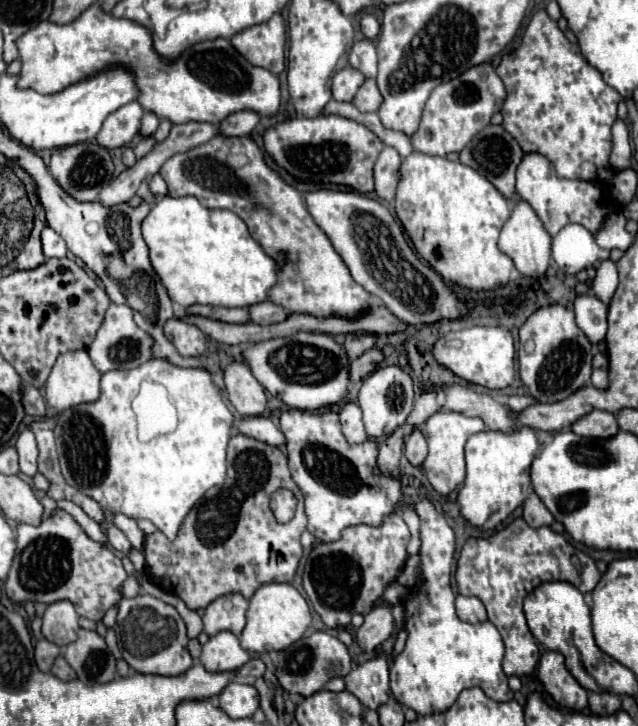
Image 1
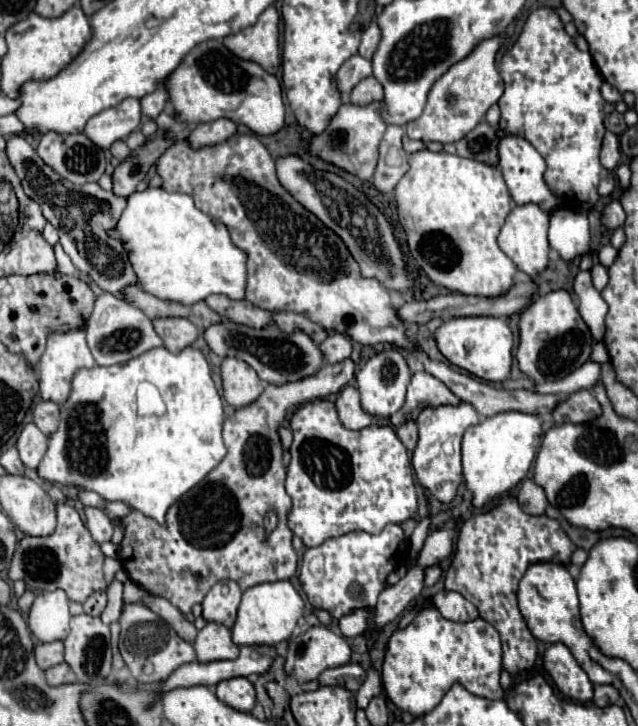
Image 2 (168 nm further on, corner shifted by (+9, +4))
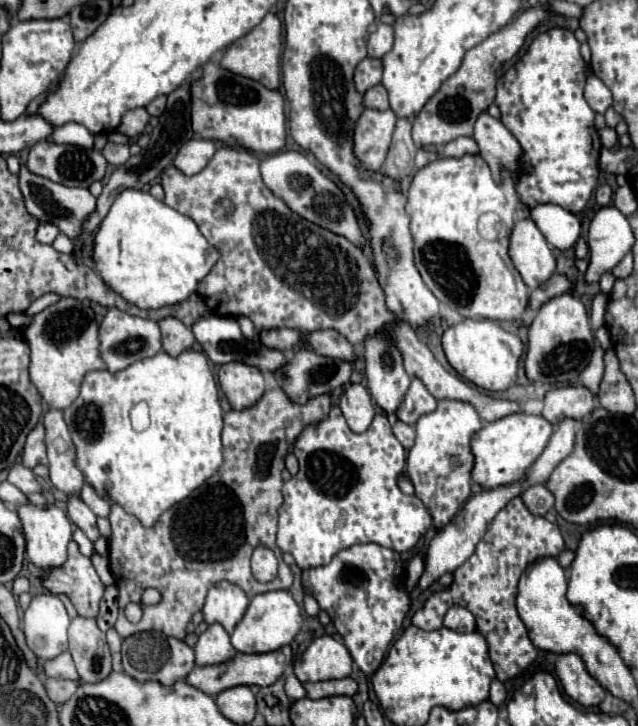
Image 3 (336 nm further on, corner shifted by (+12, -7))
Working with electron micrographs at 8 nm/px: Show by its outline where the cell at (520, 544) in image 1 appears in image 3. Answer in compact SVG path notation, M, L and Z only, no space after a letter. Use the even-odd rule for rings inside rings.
M520 497L512 499L504 511L496 515L492 525L488 527L484 539L476 545L476 551L460 565L454 573L454 583L428 597L424 607L414 613L412 623L420 629L432 631L442 627L444 613L452 605L468 607L474 613L478 633L488 643L488 655L496 671L496 679L506 681L524 671L534 659L538 649L528 637L528 631L516 611L516 591L518 579L526 565L530 565L538 557L558 557L564 551L564 539L556 523L546 521L540 515L532 515Z

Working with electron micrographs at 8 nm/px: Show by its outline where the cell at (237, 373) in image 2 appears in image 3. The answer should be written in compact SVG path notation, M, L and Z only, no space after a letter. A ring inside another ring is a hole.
M246 363L222 365L218 371L218 381L232 409L252 407L264 395L264 377L260 369Z

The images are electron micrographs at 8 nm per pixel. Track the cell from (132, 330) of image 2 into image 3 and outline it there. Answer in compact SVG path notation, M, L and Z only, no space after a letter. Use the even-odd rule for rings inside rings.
M116 307L108 309L108 313L104 315L104 319L100 323L100 351L104 355L104 363L106 363L108 371L120 371L128 365L132 365L134 361L156 355L162 349L160 339L162 339L160 327L156 321L128 315Z

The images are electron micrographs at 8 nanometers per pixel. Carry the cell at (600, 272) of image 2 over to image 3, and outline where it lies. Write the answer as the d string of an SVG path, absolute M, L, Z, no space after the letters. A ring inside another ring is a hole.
M598 293L598 295L594 297L594 301L592 301L590 323L593 331L604 327L606 303L608 303L608 297L606 297L604 293Z

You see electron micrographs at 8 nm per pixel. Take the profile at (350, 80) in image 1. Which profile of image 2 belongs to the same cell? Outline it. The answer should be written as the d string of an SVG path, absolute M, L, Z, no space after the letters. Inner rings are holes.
M355 54L355 56L351 56L351 58L339 68L339 72L337 72L337 76L335 76L337 90L339 90L341 96L345 98L345 96L353 90L353 86L355 86L357 82L361 82L363 78L367 78L367 76L371 76L371 62L369 62L369 60L363 60L359 54Z

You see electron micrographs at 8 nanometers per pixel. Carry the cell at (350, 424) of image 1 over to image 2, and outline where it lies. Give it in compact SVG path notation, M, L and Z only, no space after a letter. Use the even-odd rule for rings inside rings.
M345 386L345 388L337 394L335 406L337 406L339 420L341 420L341 424L343 424L347 430L363 430L363 428L367 428L367 426L373 422L373 418L367 416L367 414L361 410L359 392L357 392L355 386Z

